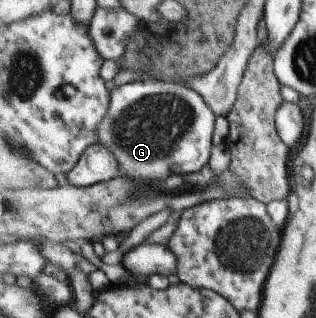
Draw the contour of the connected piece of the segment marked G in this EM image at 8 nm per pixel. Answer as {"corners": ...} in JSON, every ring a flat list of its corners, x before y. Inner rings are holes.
{"corners":[[155,77,117,86,111,93,111,107,108,117,101,124,98,143,107,146,117,156,121,166,119,176,151,183,168,180,173,175,197,173,211,163,218,116,196,89]]}

